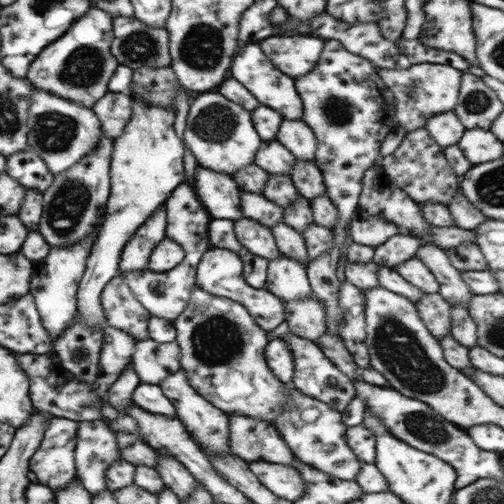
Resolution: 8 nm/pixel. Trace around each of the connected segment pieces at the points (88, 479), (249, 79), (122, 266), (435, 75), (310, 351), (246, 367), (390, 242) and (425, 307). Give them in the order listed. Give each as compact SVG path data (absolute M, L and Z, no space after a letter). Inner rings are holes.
M101 419L79 422L80 438L76 448L77 478L93 497L107 489L105 470L109 464L123 459L115 432Z
M246 43L242 50L238 51L236 59L233 60L233 77L242 83L262 105L279 112L284 119L296 120L302 118L303 102L295 87L294 77L284 74L268 60L268 56L260 50L256 43Z
M162 206L142 225L138 225L133 235L125 242L119 260L119 272L142 272L148 268L153 248L162 242L168 234L165 232L169 224L168 214Z
M432 63L415 64L404 70L378 67L377 72L384 84L392 92L397 119L400 126L406 129L406 133L424 127L426 121L435 114L454 110L459 97L461 78L464 73L452 68L450 65Z
M294 333L285 334L281 339L289 344L293 358L294 372L291 378L291 386L294 386L302 394L310 396L311 399L321 400L329 404L334 410L342 413L348 403L357 396L353 385L354 380L340 372L314 341L302 338Z
M196 288L191 292L186 308L173 325L177 334L175 340L181 345L181 368L186 371L190 386L193 386L197 393L226 414L240 414L274 424L274 420L280 416L281 408L289 399L287 396L290 385L278 380L267 365L265 348L270 341L267 330L257 323L245 305L226 297L215 297Z
M396 234L374 249L373 262L388 268L396 268L416 256L416 251L424 244L420 237L408 234Z
M424 293L416 302L416 310L426 328L436 337L445 337L451 332L451 305L440 293Z

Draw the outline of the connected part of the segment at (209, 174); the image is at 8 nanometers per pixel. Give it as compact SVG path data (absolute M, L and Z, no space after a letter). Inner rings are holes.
M197 165L196 176L190 184L211 219L237 222L240 218L244 218L240 207L242 193L228 174L220 174Z

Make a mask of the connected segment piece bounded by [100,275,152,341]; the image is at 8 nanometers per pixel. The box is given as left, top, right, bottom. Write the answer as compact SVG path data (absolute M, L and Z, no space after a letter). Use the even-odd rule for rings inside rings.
M124 276L112 278L100 295L106 317L106 325L122 329L136 341L149 338L149 320L152 314L134 296Z

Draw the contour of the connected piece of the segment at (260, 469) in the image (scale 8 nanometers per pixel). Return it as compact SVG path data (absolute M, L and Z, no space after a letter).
M250 461L248 466L256 478L279 498L294 503L305 495L305 482L294 467L266 461Z

